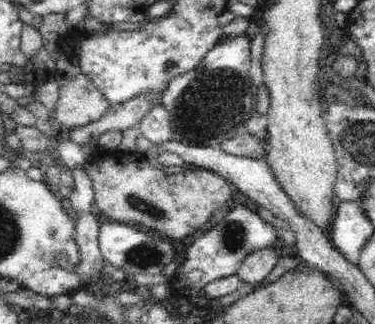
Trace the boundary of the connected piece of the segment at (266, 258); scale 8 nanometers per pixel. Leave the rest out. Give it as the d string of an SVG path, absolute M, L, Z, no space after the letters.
M257 249L245 257L236 274L241 282L255 284L262 282L282 254L281 250Z

